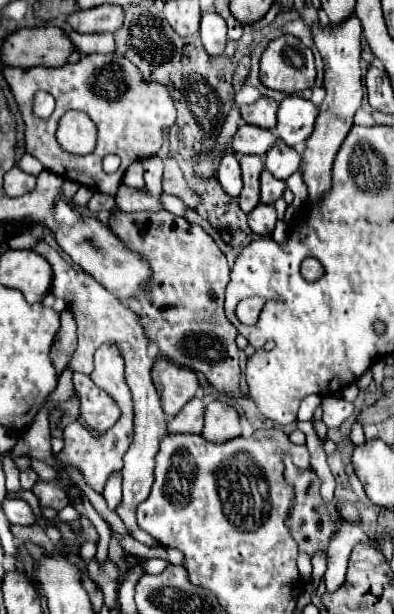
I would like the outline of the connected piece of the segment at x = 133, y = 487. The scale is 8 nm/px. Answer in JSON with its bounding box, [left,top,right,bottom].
[34,242,168,546]

